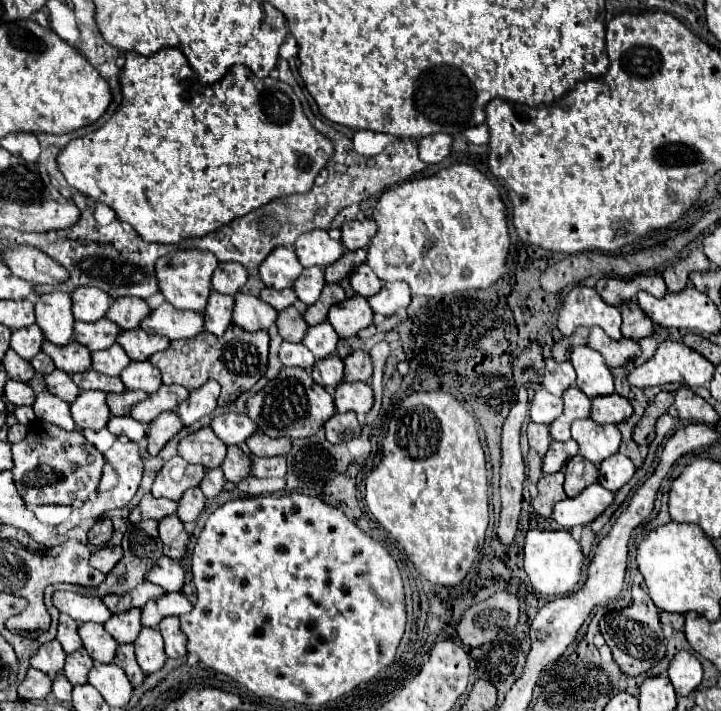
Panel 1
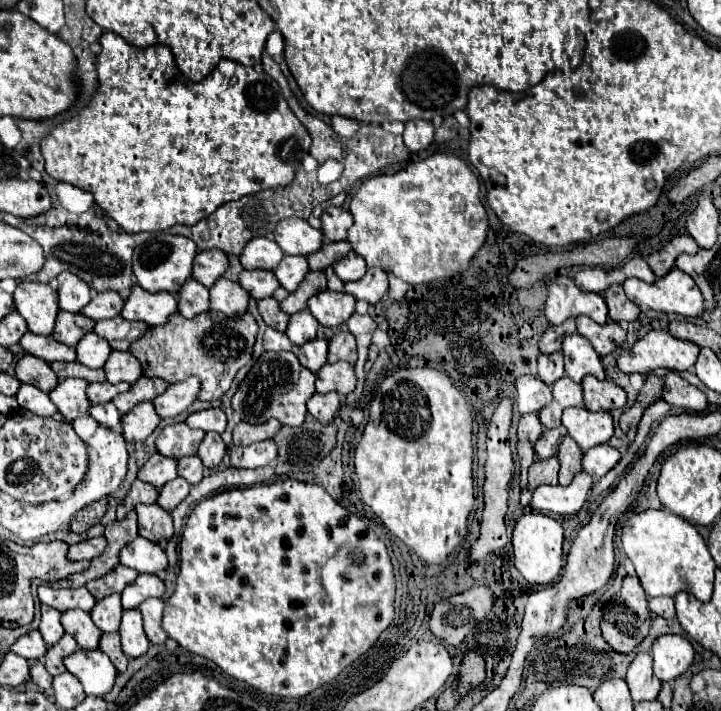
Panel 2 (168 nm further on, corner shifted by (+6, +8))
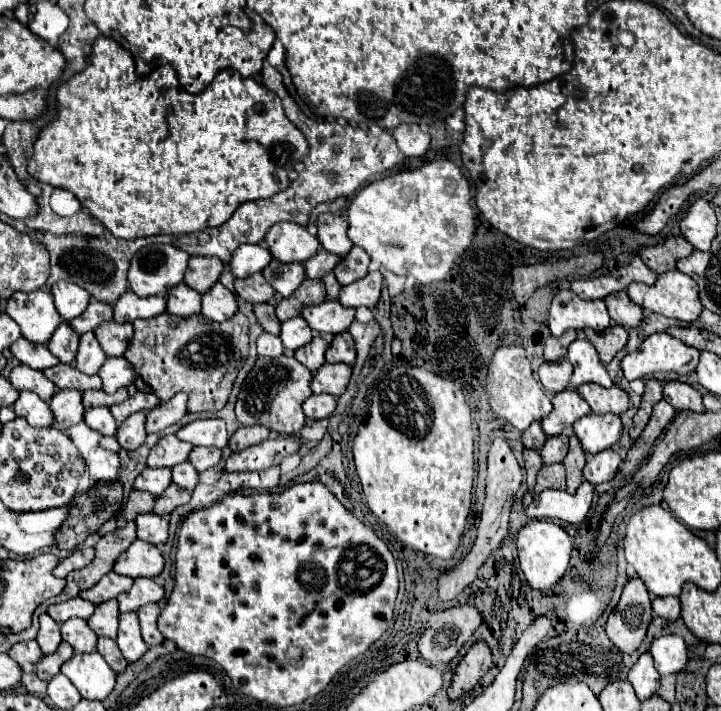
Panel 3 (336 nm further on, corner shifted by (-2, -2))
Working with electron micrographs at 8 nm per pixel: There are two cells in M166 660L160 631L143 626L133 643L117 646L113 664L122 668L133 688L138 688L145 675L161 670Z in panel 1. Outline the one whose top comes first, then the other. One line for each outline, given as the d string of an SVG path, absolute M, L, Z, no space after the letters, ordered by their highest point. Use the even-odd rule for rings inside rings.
M142 627L141 634L134 640L136 662L145 675L152 674L164 667L167 660L163 638L157 628Z
M134 643L119 644L116 649L113 664L122 668L133 688L138 688L138 686L142 685L145 674L139 668L138 662L136 662Z

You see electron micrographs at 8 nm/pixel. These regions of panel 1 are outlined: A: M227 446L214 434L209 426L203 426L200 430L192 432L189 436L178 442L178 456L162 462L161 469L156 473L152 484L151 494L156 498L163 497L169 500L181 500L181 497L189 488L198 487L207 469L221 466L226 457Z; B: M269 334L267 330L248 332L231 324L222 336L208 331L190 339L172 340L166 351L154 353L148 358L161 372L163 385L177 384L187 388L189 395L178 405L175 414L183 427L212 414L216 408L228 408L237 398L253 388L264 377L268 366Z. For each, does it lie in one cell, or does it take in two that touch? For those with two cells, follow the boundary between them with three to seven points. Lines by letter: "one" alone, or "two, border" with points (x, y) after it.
A: two, border (178, 455), (190, 463), (200, 464), (206, 469)
B: two, border (189, 391), (212, 378), (220, 387), (216, 400), (218, 405)

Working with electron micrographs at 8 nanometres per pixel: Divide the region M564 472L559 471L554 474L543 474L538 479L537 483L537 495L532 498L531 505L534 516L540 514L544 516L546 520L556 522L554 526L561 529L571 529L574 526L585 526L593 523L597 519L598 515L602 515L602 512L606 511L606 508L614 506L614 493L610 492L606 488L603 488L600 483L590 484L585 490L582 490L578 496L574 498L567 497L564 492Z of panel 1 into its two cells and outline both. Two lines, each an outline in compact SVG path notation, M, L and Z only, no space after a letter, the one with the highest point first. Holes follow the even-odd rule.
M559 471L554 474L543 474L538 479L537 495L532 498L531 505L534 516L540 514L546 520L550 520L554 504L561 500L567 500L567 494L564 492L564 472Z
M600 483L590 484L578 496L574 496L574 498L567 497L567 500L561 500L557 504L554 504L550 522L554 520L556 522L554 526L569 530L574 526L590 525L590 523L593 523L597 519L598 515L602 515L602 512L606 511L606 508L614 506L613 500L613 492L603 488Z

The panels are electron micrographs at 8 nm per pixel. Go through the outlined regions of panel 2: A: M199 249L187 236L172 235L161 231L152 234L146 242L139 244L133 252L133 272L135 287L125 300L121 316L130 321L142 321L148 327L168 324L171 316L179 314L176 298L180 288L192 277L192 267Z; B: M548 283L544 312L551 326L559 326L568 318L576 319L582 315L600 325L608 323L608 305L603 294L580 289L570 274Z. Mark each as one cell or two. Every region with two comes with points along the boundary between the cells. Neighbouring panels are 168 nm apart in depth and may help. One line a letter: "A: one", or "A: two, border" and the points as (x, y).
A: two, border (135, 283), (151, 292), (167, 291), (175, 295)
B: one

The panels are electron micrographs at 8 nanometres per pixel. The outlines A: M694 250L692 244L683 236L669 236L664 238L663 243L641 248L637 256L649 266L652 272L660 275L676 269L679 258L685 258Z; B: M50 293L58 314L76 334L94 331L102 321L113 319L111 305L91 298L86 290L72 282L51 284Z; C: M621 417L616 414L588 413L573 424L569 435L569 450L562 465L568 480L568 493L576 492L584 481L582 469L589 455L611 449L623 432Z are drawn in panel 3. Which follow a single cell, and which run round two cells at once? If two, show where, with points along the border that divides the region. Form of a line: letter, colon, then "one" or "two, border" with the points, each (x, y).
A: one
B: two, border (92, 298), (78, 315), (67, 321)
C: two, border (571, 430), (579, 440), (587, 456)

